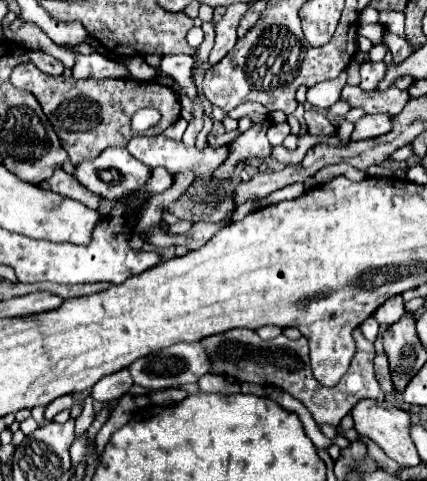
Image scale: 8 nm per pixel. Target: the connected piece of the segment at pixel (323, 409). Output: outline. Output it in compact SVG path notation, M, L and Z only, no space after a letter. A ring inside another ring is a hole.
M236 328L228 330L224 334L214 334L202 340L204 348L208 350L212 364L214 364L214 374L226 374L236 378L238 382L254 382L254 384L266 384L266 386L278 386L292 394L296 400L300 400L310 414L314 416L316 424L330 424L338 426L340 420L360 402L366 398L372 400L384 400L384 392L378 386L378 380L374 376L374 366L372 360L376 356L374 344L364 338L362 330L356 328L354 332L356 340L356 356L344 374L344 380L338 382L334 388L322 386L314 376L310 368L310 358L308 358L308 340L302 336L300 340L290 340L284 334L278 338L266 342L262 340L254 330L246 328Z

